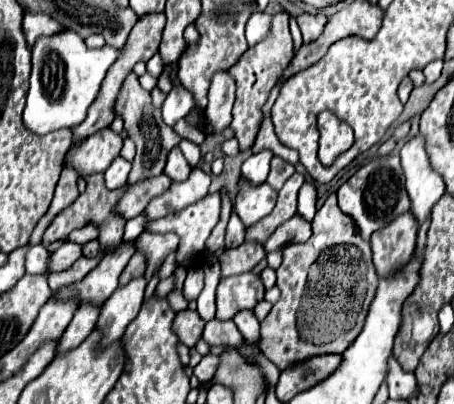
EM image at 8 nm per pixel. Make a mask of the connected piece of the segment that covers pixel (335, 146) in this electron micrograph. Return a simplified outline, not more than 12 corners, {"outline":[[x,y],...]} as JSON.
{"outline":[[332,111],[318,115],[318,158],[330,166],[354,133]]}

